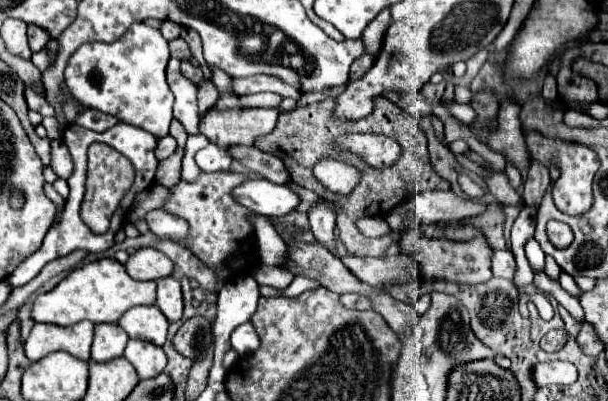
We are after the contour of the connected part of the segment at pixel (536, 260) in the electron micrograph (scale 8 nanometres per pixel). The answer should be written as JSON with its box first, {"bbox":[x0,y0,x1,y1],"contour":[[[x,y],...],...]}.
{"bbox":[526,239,544,273],"contour":[[[530,239],[526,243],[526,259],[530,263],[532,273],[542,273],[544,271],[544,251],[540,249],[540,245],[536,245],[534,239]]]}

